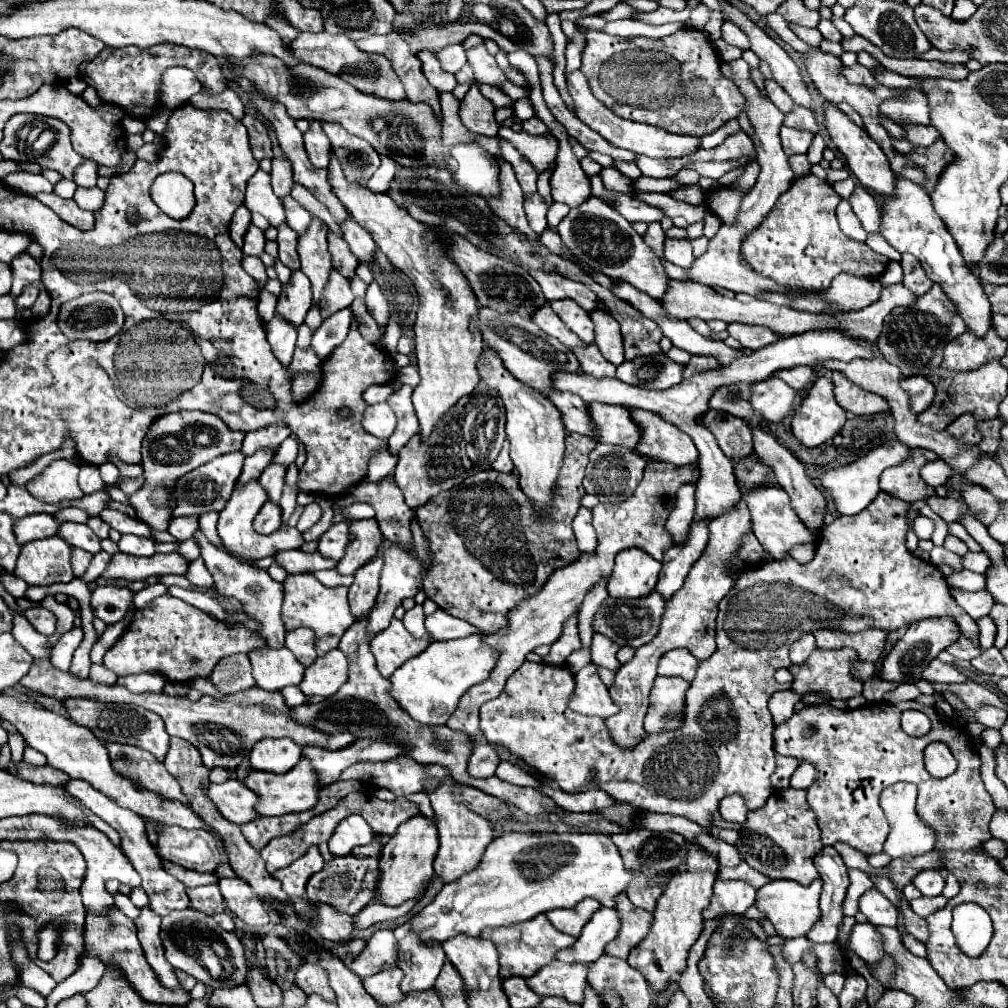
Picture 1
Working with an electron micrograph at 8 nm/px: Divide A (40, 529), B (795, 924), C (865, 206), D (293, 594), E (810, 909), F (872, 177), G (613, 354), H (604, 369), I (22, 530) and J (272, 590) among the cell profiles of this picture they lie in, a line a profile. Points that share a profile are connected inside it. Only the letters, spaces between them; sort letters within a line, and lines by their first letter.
A I
B E
C
D
F
G
H
J

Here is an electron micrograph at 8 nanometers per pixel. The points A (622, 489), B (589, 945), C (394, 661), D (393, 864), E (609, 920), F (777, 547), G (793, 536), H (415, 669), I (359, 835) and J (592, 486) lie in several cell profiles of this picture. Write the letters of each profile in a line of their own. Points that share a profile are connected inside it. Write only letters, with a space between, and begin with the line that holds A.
A J
B E
C
D
F G
H
I

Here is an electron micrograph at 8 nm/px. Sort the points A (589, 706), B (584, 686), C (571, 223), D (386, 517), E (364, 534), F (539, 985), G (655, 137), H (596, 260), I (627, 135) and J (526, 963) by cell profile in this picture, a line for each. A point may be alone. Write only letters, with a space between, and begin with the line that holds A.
A B
C H
D
E
F
G I
J

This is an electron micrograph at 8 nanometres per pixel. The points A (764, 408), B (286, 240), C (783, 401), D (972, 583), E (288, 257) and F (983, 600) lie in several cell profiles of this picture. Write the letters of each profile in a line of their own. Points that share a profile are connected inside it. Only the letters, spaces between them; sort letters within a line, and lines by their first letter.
A C
B E
D
F

